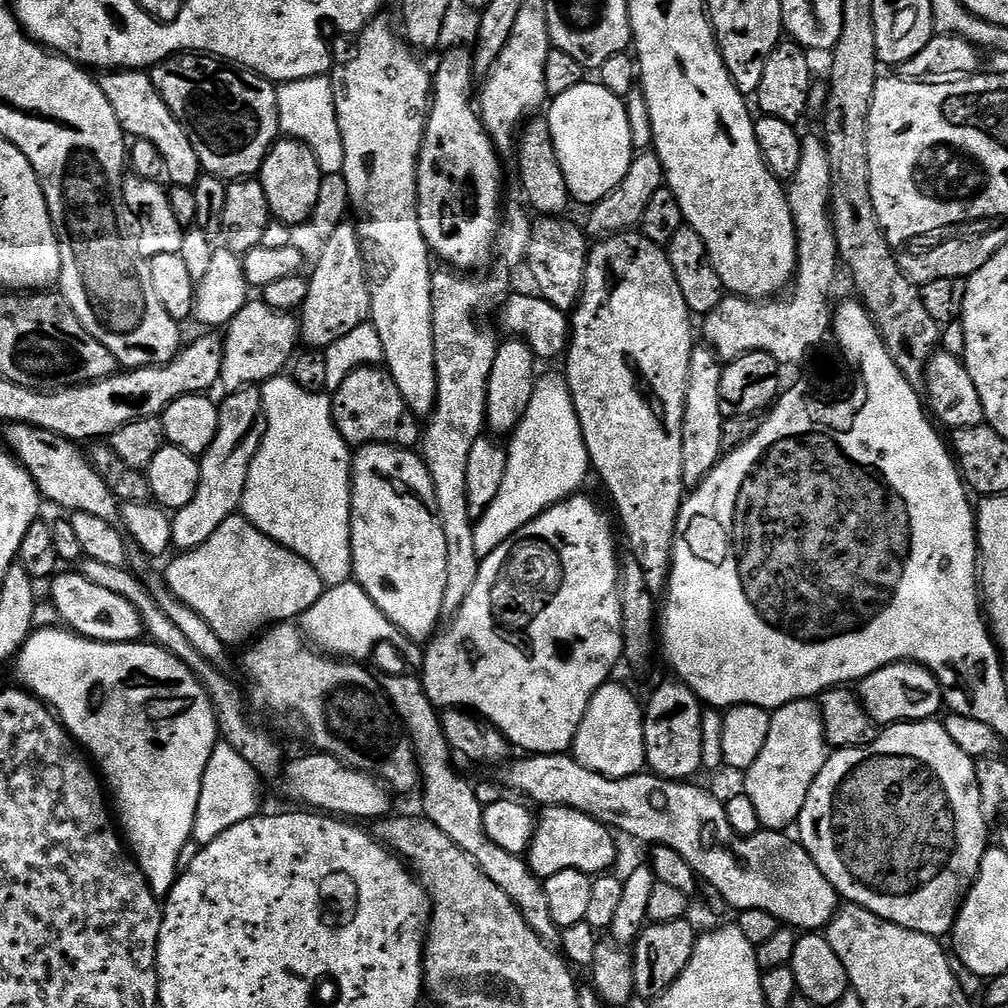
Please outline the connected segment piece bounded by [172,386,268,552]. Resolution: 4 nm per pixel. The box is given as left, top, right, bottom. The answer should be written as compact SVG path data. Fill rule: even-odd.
M241 388L238 392L228 392L225 400L219 401L218 434L214 442L199 457L200 481L194 498L186 506L175 509L172 516L172 542L180 552L202 546L226 518L237 515L246 490L250 466L258 454L268 429L268 419L264 413L264 399L260 388Z

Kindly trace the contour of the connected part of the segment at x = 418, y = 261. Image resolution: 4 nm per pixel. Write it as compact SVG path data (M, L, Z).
M377 18L359 33L356 44L356 53L345 62L344 65L337 67L331 73L330 79L332 89L334 90L334 102L336 103L336 113L338 114L338 126L342 134L344 143L344 170L343 176L348 183L350 198L352 199L350 208L353 213L356 212L364 221L359 221L358 231L360 233L360 249L364 251L364 265L368 267L368 285L372 295L372 315L370 322L378 330L378 338L382 338L382 348L384 350L383 363L386 365L387 372L392 375L398 390L402 390L402 396L406 398L406 404L418 418L428 418L436 411L436 399L438 398L438 374L436 373L436 351L434 350L434 310L432 309L432 277L434 267L432 268L433 253L428 247L426 238L422 234L422 226L418 218L418 206L420 201L416 199L416 161L420 159L420 147L424 141L424 127L428 125L428 113L432 102L432 86L434 76L431 71L424 69L424 64L419 60L411 44L404 39L399 31L396 32L387 24L383 18Z

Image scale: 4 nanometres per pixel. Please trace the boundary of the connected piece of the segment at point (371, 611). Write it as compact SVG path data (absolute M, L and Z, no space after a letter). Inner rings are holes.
M355 582L347 584L333 584L325 587L322 598L310 606L304 615L299 617L298 627L304 633L309 644L324 654L331 654L336 658L343 658L348 662L364 662L367 656L375 650L379 644L393 644L404 655L404 660L409 664L409 669L420 670L424 666L425 649L417 641L410 639L362 590L362 586Z

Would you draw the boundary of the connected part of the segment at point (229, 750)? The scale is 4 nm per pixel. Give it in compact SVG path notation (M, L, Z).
M217 742L202 778L202 794L198 800L192 840L200 846L209 844L230 830L230 826L238 826L238 822L246 822L251 816L257 815L261 811L260 784L262 777L254 770L254 766L249 766L241 758L234 746Z

